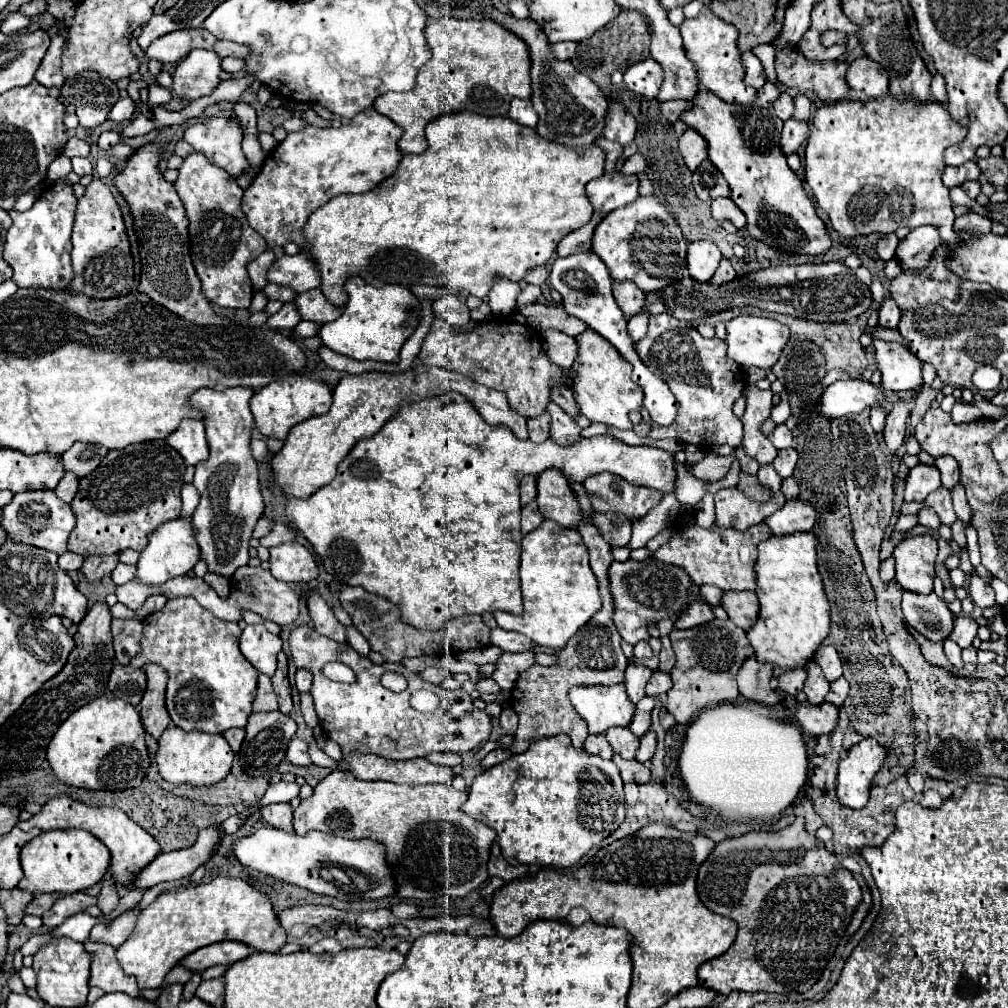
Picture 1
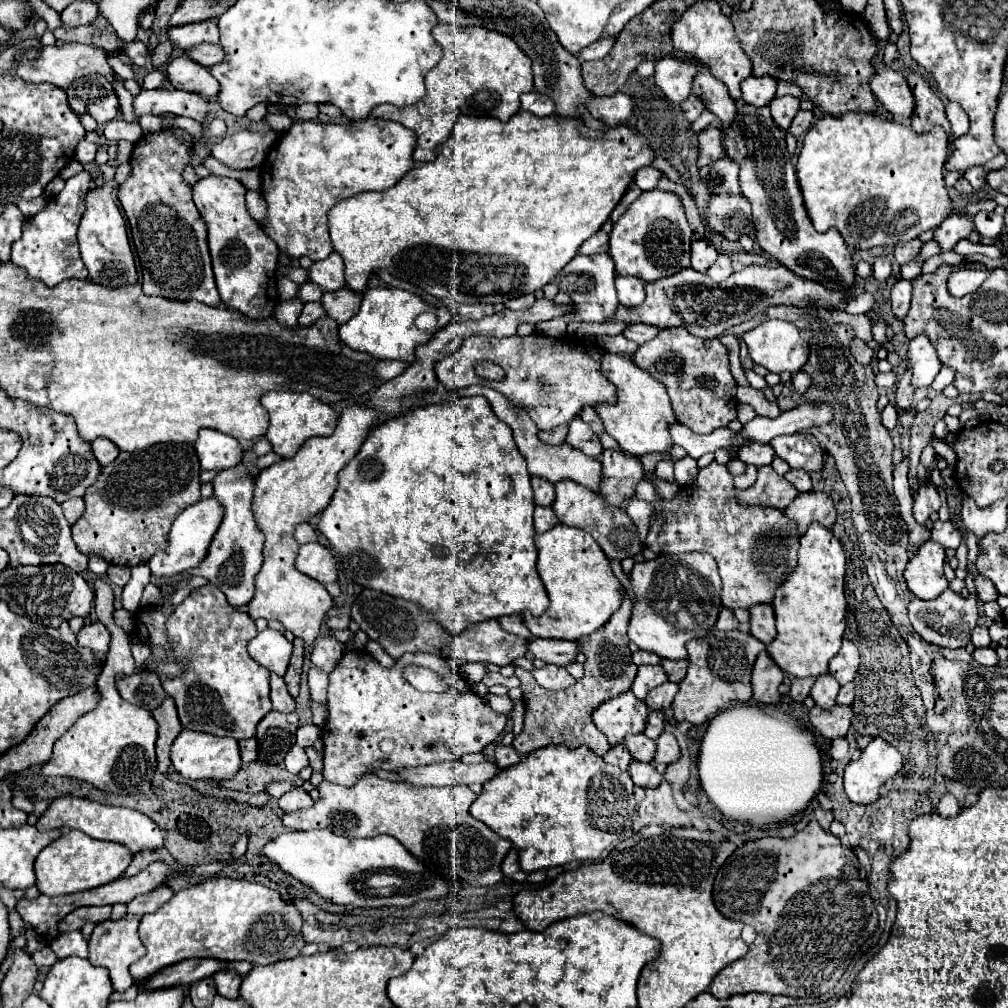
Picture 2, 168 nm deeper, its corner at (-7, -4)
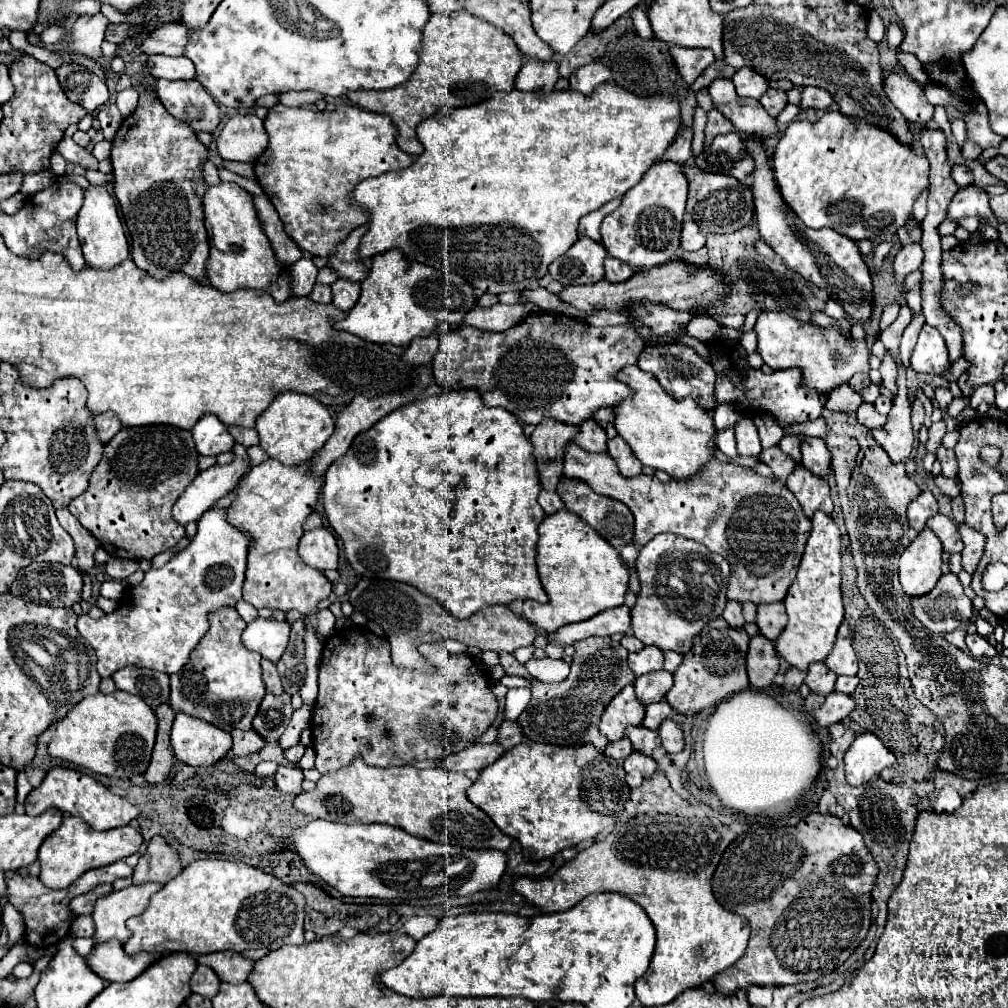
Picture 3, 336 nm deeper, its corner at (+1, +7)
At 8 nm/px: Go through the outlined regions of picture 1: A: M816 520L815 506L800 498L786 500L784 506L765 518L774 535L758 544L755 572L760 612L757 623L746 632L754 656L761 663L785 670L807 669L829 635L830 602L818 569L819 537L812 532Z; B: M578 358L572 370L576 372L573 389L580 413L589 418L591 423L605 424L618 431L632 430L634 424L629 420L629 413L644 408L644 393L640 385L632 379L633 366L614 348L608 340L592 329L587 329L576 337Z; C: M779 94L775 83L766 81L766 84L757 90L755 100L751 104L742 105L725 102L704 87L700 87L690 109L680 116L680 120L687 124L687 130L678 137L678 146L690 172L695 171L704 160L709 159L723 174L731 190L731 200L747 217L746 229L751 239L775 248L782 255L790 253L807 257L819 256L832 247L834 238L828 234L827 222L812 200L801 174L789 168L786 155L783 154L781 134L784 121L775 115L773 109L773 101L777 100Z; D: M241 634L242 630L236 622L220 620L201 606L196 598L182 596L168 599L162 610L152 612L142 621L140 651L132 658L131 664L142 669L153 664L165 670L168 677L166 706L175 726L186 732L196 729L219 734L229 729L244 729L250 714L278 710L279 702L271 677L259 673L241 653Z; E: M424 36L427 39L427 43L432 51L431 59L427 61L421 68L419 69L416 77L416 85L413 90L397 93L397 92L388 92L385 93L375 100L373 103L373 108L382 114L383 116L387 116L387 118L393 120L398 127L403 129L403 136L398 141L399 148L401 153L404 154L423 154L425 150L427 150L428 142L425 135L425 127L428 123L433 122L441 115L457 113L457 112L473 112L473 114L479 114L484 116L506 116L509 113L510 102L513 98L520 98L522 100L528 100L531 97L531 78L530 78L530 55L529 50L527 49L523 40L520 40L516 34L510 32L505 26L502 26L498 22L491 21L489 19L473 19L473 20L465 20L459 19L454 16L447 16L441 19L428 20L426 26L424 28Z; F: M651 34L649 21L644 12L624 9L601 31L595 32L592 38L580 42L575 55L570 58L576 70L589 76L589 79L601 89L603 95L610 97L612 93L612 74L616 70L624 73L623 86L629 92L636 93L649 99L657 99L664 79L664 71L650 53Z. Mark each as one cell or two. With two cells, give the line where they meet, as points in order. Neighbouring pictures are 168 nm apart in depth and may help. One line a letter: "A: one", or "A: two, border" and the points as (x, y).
A: two, border (811, 531), (800, 530), (774, 535)
B: one
C: two, border (687, 127), (695, 128), (702, 135), (707, 145), (708, 158)
D: two, border (260, 673), (257, 676), (257, 687), (251, 705), (252, 712)
E: one
F: two, border (650, 57), (635, 62), (623, 72)

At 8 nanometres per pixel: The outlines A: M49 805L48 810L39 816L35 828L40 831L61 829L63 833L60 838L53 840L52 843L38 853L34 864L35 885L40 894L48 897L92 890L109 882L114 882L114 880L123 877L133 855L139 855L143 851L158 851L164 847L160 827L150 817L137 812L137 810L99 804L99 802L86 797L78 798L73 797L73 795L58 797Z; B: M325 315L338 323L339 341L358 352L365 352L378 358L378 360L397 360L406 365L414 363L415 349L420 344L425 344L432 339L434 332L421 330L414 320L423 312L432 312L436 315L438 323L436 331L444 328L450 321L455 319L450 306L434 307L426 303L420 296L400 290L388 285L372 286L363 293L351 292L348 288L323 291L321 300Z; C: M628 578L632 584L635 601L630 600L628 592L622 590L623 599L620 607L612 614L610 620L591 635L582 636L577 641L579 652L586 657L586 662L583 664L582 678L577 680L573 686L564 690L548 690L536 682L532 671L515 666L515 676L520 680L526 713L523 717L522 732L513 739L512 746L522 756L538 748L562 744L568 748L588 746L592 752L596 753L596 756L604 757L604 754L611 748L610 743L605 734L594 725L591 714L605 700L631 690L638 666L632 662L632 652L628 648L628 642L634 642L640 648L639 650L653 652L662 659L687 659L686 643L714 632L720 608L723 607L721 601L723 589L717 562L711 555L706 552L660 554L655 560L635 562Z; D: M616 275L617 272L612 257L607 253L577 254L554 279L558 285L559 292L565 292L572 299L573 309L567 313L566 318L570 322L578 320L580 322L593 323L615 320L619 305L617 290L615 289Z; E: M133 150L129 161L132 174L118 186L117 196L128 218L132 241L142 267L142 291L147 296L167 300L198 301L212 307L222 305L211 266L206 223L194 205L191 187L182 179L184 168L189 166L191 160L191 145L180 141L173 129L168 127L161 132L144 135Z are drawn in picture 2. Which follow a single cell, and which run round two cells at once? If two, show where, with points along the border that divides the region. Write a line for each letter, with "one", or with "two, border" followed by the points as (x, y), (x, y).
A: two, border (63, 830), (75, 828), (100, 840), (113, 840), (123, 844), (132, 855)
B: two, border (363, 293), (359, 308), (339, 325)
C: two, border (633, 601), (626, 629), (629, 640)
D: one
E: one

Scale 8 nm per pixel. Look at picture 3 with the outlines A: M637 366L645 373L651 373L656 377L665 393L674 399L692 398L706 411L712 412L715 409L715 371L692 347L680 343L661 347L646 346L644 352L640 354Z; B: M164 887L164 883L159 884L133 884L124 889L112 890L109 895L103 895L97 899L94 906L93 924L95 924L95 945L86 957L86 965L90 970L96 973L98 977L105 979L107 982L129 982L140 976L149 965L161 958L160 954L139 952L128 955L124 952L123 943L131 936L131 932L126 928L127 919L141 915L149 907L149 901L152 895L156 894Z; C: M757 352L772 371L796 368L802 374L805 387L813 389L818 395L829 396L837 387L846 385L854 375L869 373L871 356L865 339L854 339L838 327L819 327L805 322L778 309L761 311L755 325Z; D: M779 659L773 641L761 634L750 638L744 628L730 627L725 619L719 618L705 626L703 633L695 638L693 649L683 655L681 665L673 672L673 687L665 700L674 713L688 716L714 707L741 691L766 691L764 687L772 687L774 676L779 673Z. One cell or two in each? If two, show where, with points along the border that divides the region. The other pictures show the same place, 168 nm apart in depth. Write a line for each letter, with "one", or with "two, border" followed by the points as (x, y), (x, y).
A: one
B: two, border (95, 944), (113, 937), (122, 944)
C: one
D: two, border (750, 638), (745, 654), (745, 668), (751, 688)

